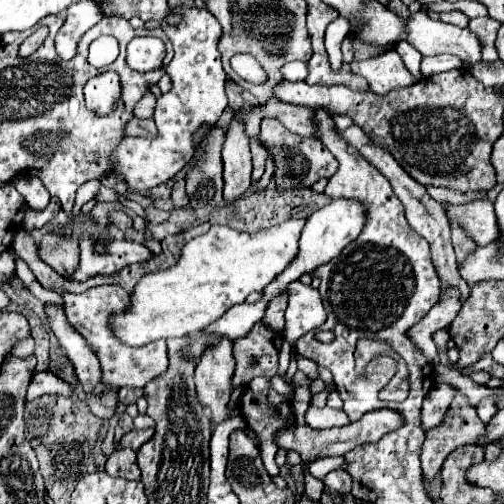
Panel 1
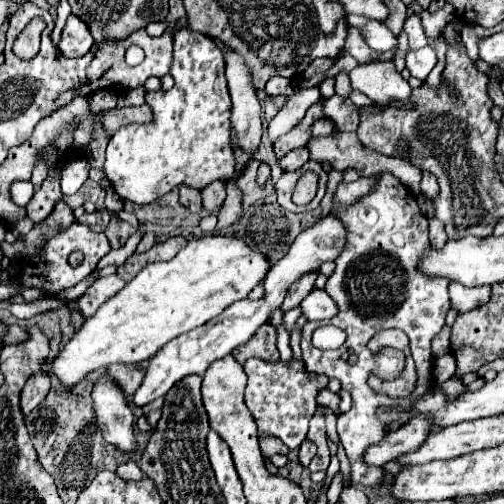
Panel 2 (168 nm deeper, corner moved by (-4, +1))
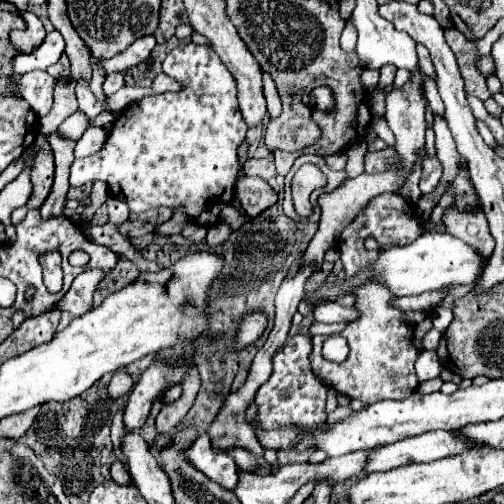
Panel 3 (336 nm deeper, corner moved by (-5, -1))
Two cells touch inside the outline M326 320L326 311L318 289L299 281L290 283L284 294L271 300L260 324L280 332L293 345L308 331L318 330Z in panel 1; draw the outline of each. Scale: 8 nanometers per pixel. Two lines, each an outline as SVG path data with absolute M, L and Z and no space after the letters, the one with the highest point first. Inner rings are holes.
M299 281L287 286L288 306L285 327L281 333L293 345L308 331L318 330L326 320L326 311L318 289Z
M288 293L278 295L271 300L266 310L264 310L264 316L260 324L265 327L271 328L275 332L283 332L285 327L285 311L288 306Z

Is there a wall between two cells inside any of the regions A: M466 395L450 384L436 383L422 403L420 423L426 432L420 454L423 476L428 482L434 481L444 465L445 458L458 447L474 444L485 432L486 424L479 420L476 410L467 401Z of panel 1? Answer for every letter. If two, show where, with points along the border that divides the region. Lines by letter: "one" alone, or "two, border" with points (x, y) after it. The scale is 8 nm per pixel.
A: two, border (458, 392), (450, 401), (440, 422), (426, 432)

